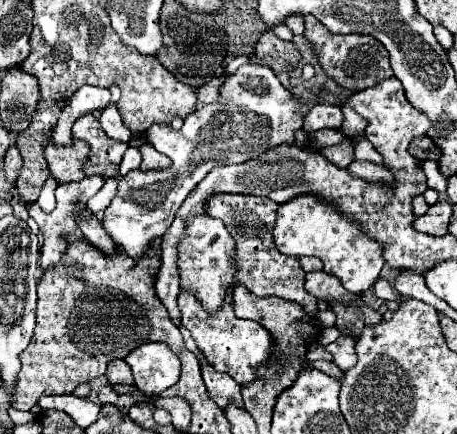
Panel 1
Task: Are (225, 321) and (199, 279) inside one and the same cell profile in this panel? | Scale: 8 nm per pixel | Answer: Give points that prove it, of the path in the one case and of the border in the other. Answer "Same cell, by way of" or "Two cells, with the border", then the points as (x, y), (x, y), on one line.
Two cells, with the border (182, 290), (193, 290), (194, 294), (197, 294), (198, 302), (201, 302), (202, 306), (210, 314), (214, 314), (227, 298), (230, 286), (236, 284)

